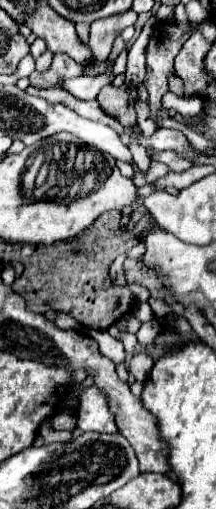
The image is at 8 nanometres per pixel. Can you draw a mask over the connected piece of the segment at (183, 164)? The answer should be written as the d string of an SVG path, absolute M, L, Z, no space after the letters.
M151 150L149 156L151 156L151 160L157 160L157 162L167 164L173 172L185 172L185 170L191 168L191 162L185 160L185 158L181 158L175 152L157 152L157 150Z

